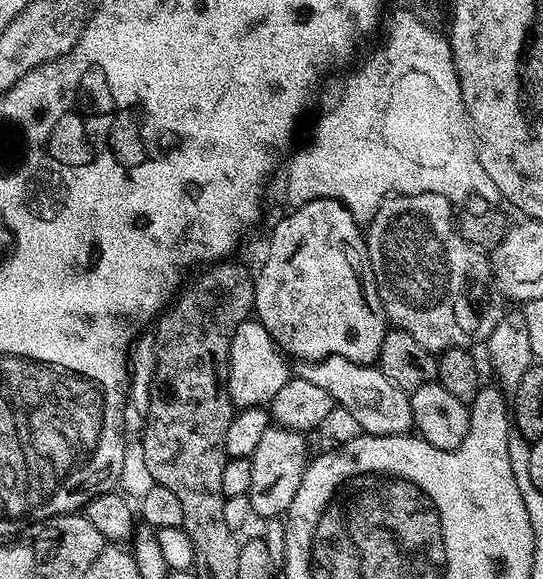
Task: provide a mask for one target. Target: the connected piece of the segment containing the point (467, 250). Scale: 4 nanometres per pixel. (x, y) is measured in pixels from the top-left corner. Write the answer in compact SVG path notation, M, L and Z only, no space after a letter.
M394 194L382 202L367 224L365 234L365 246L369 250L379 300L388 325L415 336L423 348L434 352L474 348L480 342L482 345L499 321L498 315L477 314L489 298L492 265L486 251L463 240L455 214L453 218L453 210L454 203L438 194Z

